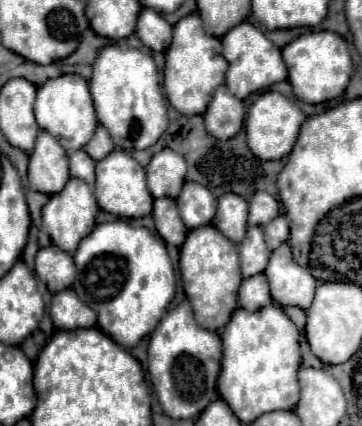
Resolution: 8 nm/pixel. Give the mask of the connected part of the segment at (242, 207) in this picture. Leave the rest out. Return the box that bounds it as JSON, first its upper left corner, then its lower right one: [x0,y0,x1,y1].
[214,196,248,244]

